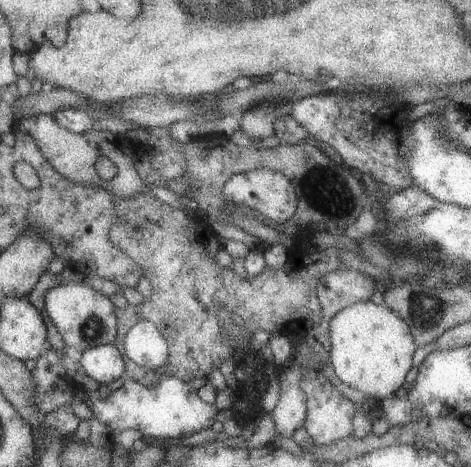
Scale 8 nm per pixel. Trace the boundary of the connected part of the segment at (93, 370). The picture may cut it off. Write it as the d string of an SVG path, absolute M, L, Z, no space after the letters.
M113 344L84 350L78 362L84 373L99 385L107 385L123 374L123 358Z

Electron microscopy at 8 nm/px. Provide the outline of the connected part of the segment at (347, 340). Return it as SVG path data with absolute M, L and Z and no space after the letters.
M372 301L350 304L331 318L329 323L329 358L334 374L343 384L359 390L365 397L382 399L393 395L402 384L411 368L411 356L416 346L407 324L387 306L375 305Z

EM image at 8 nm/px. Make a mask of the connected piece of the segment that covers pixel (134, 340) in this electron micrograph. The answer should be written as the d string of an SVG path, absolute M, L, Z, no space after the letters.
M138 319L124 336L126 356L135 364L160 373L167 362L168 346L152 322Z

